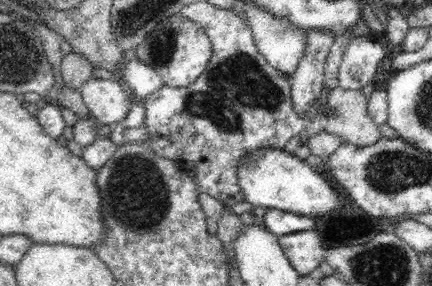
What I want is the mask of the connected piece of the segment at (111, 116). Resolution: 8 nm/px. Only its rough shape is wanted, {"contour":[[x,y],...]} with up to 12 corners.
{"contour":[[90,77],[80,91],[105,127],[127,118],[131,100],[116,81]]}

